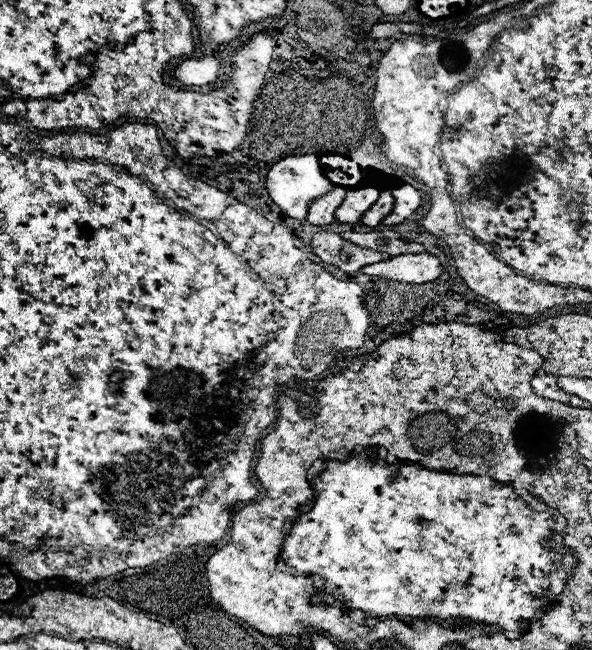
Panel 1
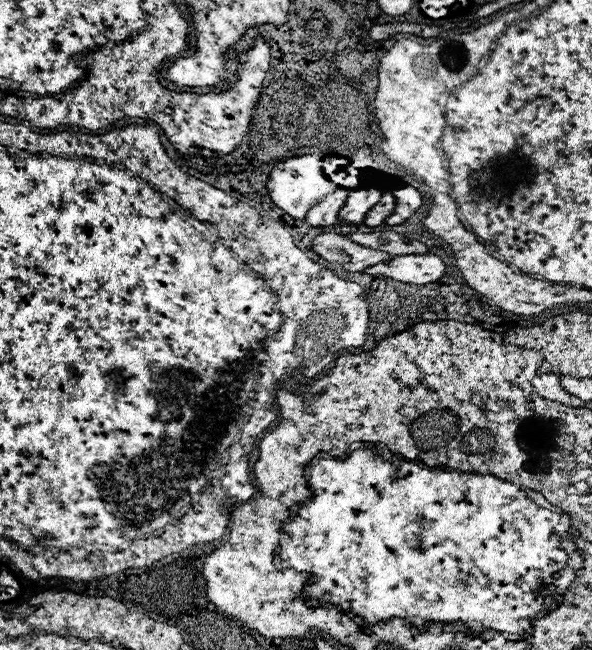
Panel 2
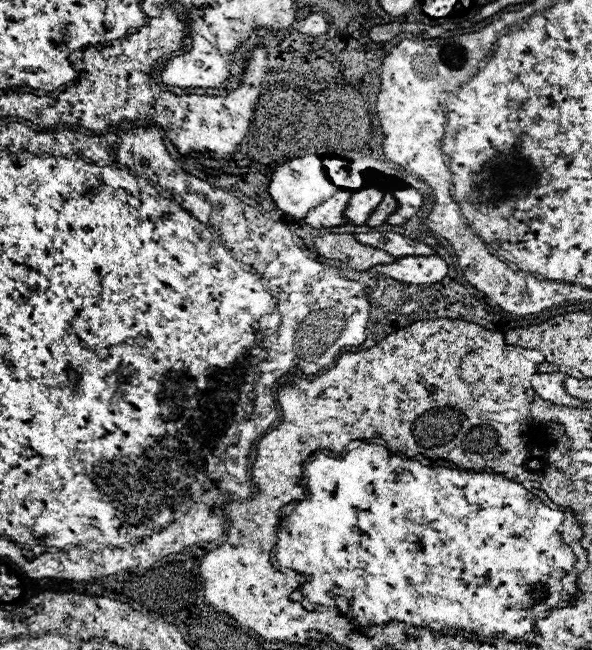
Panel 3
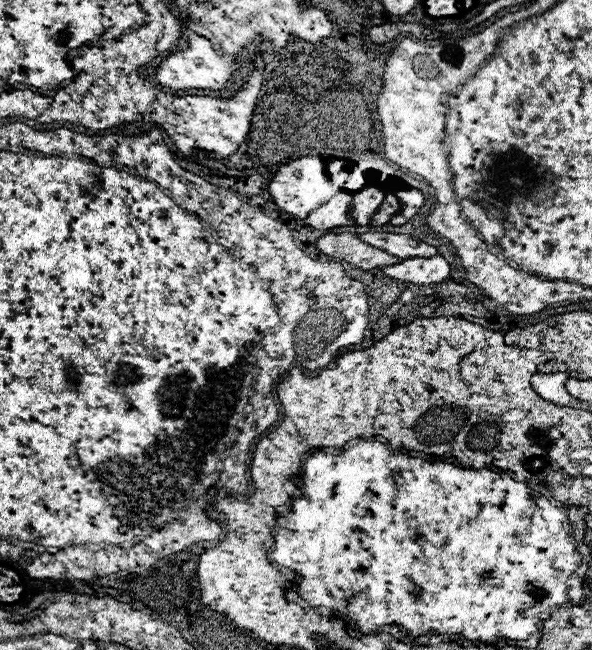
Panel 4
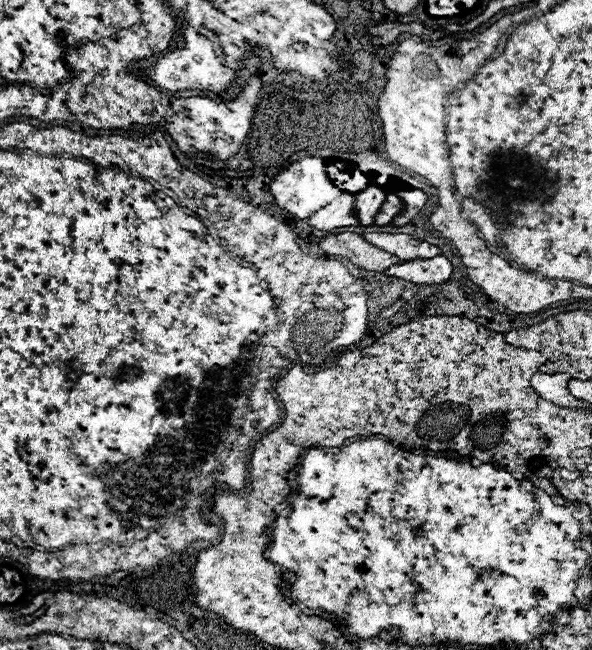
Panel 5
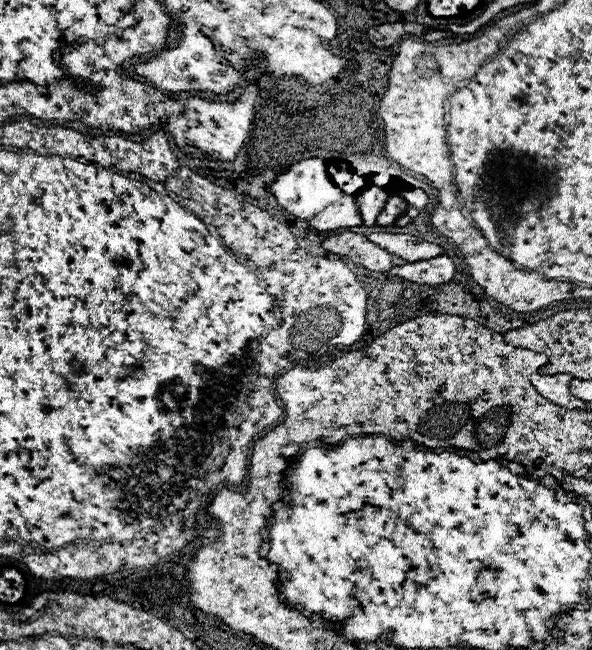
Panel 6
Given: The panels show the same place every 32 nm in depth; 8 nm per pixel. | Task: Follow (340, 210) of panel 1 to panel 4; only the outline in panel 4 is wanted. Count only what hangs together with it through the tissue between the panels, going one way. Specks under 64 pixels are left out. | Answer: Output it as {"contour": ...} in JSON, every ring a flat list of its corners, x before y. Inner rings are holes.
{"contour":[[362,188,362,192,352,194,352,206,350,206,350,218,358,226,368,226,370,216,378,210,378,204,382,204,384,192,380,188]]}

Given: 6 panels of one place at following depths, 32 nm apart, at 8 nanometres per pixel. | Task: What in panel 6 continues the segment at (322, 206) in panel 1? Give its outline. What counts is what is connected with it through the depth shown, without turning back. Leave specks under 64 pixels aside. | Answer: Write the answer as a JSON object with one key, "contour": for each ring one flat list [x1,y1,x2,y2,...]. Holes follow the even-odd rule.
{"contour":[[344,194,338,202,330,204,322,212,318,212,314,218,308,220,308,224,320,232,330,232,336,228,348,228,348,226,360,226,360,214,354,196]]}

